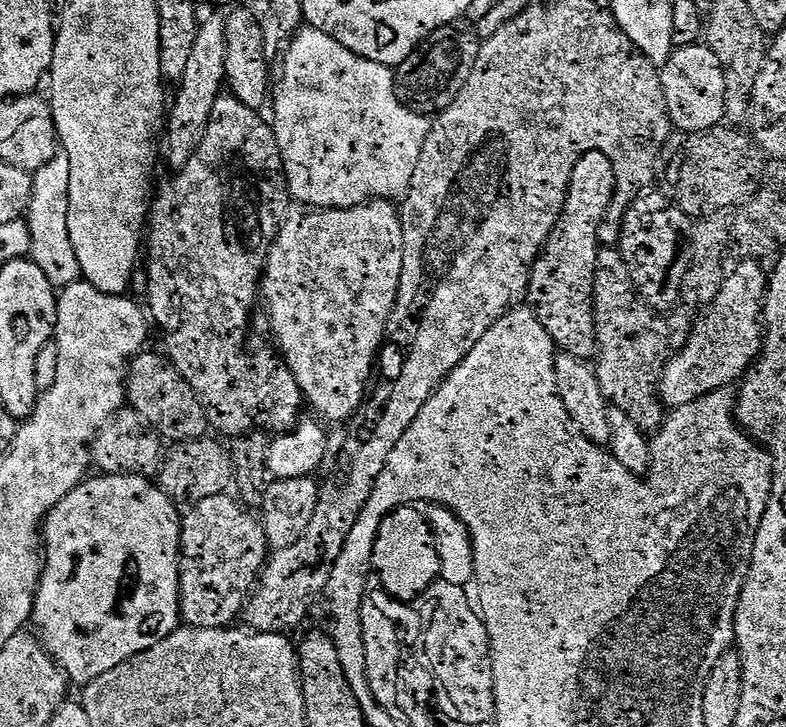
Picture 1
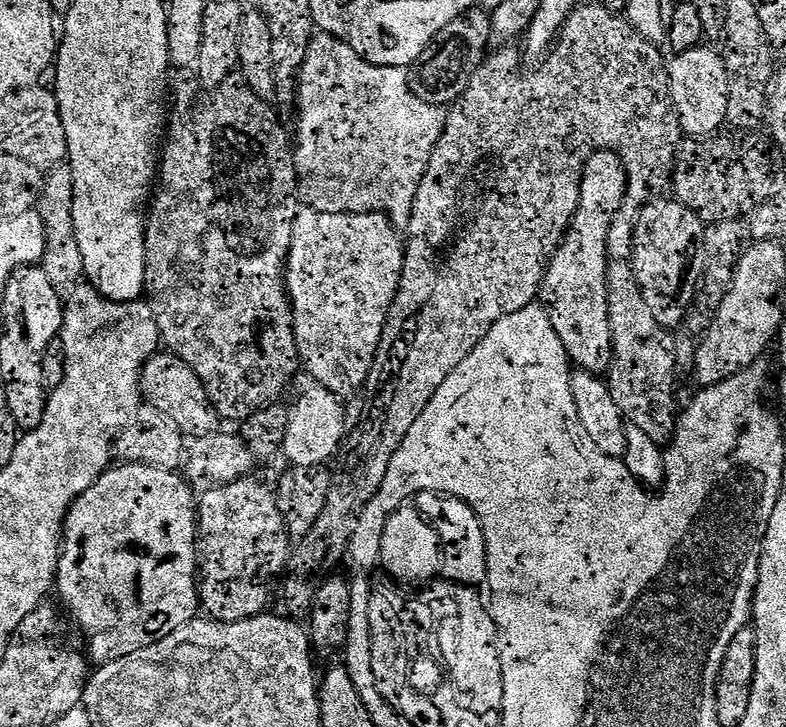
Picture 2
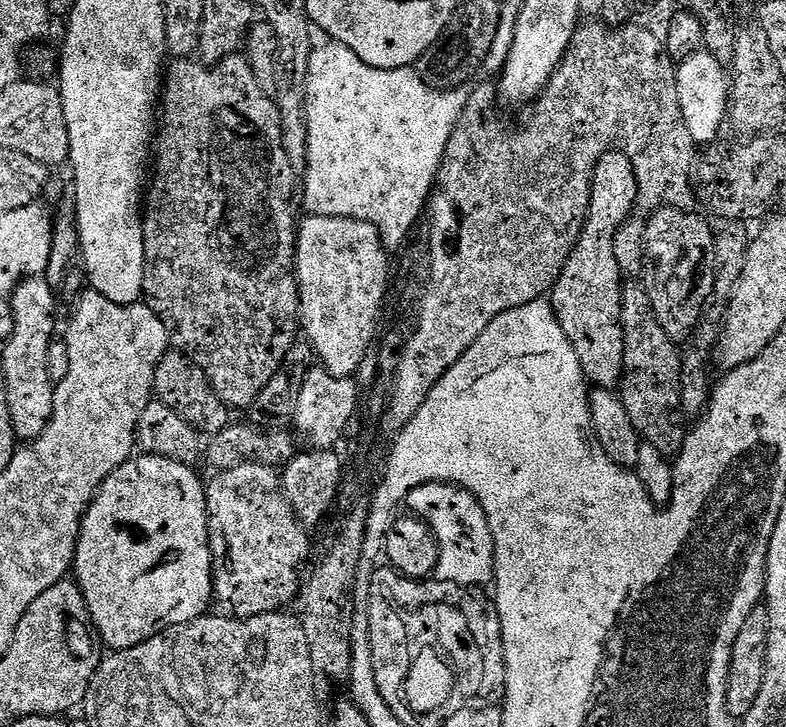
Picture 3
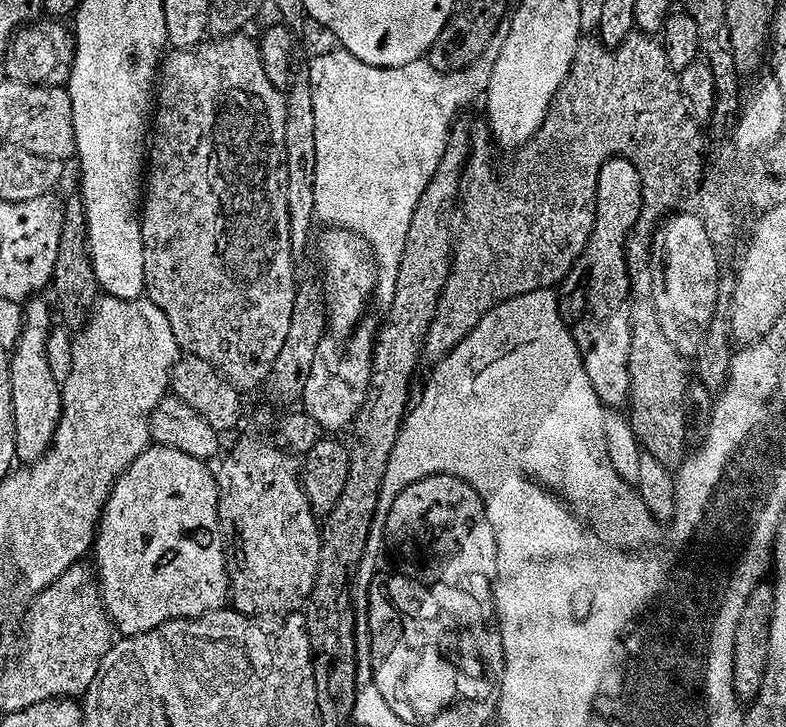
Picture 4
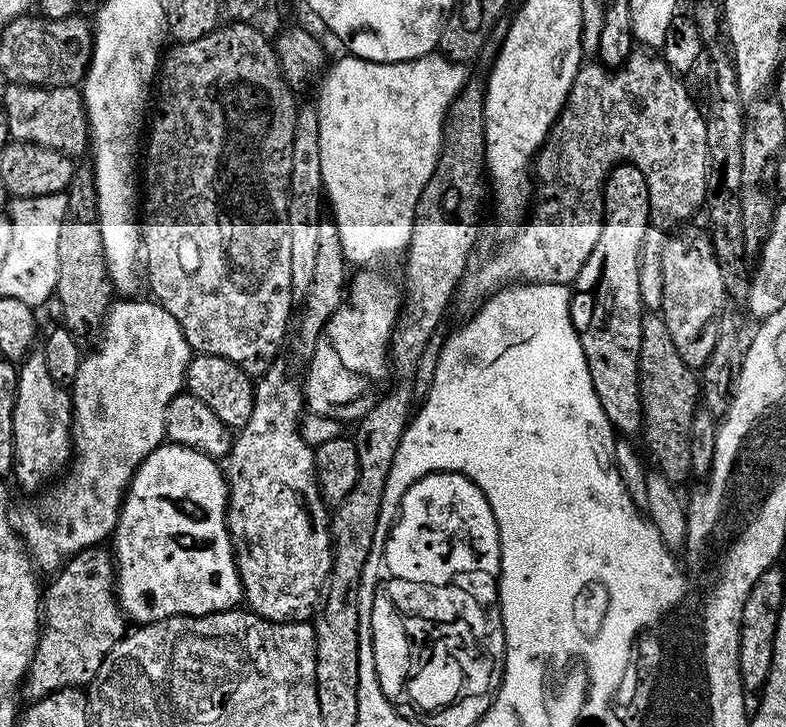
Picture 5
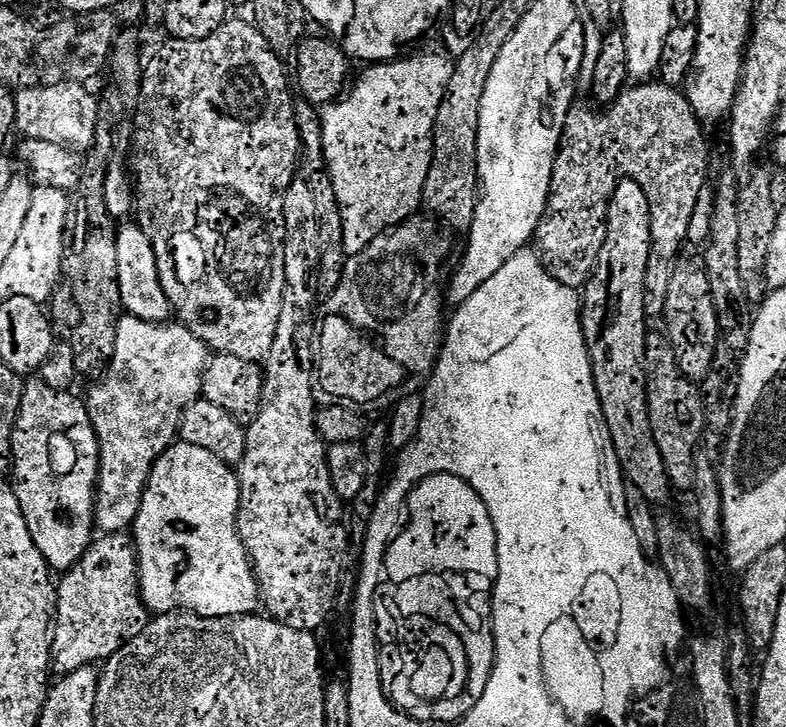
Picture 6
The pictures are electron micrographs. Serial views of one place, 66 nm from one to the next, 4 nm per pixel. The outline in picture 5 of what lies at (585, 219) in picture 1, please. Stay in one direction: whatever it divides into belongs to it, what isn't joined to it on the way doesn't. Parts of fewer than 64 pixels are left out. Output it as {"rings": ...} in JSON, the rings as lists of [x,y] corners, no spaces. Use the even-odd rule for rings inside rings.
{"rings":[[[623,163],[613,168],[608,173],[608,182],[604,186],[602,238],[598,238],[598,246],[594,246],[594,254],[590,254],[590,262],[582,266],[582,274],[578,274],[572,288],[572,321],[580,336],[586,362],[590,366],[590,378],[594,378],[594,390],[598,394],[598,402],[602,402],[605,421],[611,427],[613,424],[624,438],[639,437],[644,430],[644,407],[640,401],[640,350],[646,309],[642,302],[642,290],[638,286],[638,278],[640,261],[649,243],[648,224],[650,228],[652,223],[650,186],[646,182],[646,174],[642,174],[642,170],[638,170],[633,164]]]}

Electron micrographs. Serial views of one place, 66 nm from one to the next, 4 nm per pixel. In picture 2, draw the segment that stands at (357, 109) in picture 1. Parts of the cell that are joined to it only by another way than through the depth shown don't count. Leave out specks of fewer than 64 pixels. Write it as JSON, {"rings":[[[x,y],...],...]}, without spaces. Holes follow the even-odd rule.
{"rings":[[[320,34],[308,45],[308,53],[300,68],[300,78],[296,90],[295,107],[300,112],[300,121],[294,132],[294,159],[296,162],[296,178],[298,196],[307,207],[326,214],[342,214],[343,212],[382,212],[397,229],[407,229],[410,222],[410,210],[414,206],[414,194],[418,194],[418,186],[422,182],[422,174],[426,174],[426,166],[430,162],[430,154],[434,154],[434,146],[442,136],[444,129],[445,109],[439,104],[422,102],[415,94],[410,76],[403,68],[387,68],[363,60],[349,44],[343,44],[335,36]]]}

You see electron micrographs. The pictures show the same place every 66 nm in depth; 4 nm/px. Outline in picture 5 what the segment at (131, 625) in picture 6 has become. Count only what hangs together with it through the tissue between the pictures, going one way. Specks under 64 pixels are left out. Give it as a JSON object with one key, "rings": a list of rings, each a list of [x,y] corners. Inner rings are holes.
{"rings":[[[103,547],[88,548],[73,556],[52,585],[47,585],[42,600],[40,644],[26,689],[33,701],[42,700],[51,692],[67,688],[83,689],[102,670],[106,658],[126,635],[126,617],[120,607],[116,587],[116,561]]]}

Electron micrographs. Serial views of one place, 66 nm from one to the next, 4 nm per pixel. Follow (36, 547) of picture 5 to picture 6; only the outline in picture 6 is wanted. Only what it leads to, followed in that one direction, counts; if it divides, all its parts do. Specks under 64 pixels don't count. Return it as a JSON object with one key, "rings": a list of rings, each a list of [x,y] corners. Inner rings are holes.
{"rings":[[[121,315],[120,324],[116,327],[116,352],[112,356],[112,361],[108,363],[108,371],[104,373],[102,379],[86,395],[86,403],[88,413],[90,414],[90,422],[96,431],[96,437],[100,440],[100,473],[96,481],[96,510],[94,520],[96,519],[95,527],[101,533],[111,534],[113,532],[123,532],[133,527],[136,515],[140,509],[140,503],[144,497],[144,489],[148,486],[148,475],[152,473],[152,467],[156,465],[158,459],[167,448],[171,448],[174,441],[177,439],[180,430],[180,415],[186,410],[186,406],[190,406],[194,401],[201,399],[202,396],[202,381],[204,378],[204,369],[208,367],[210,359],[210,349],[204,341],[199,340],[192,331],[183,323],[177,322],[152,323],[149,320],[134,317],[132,315]]]}

